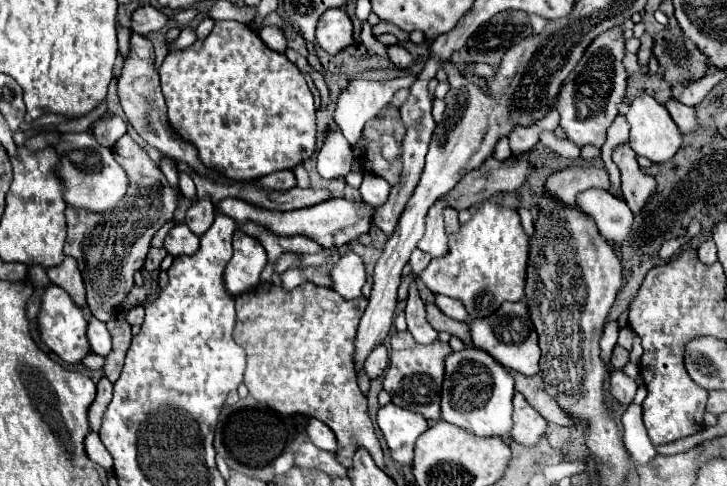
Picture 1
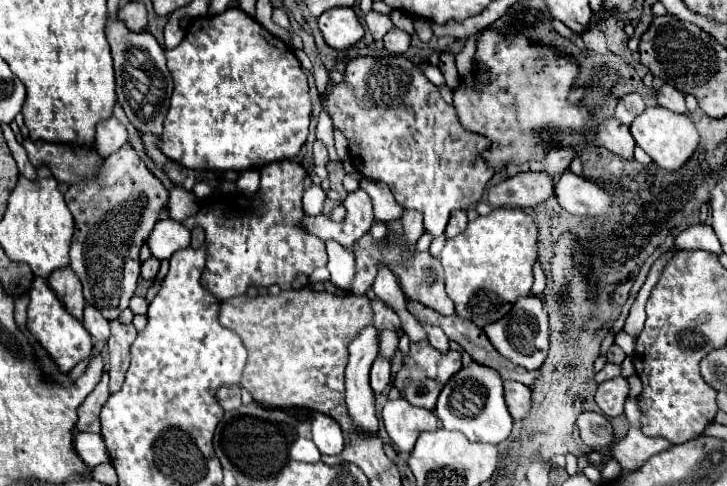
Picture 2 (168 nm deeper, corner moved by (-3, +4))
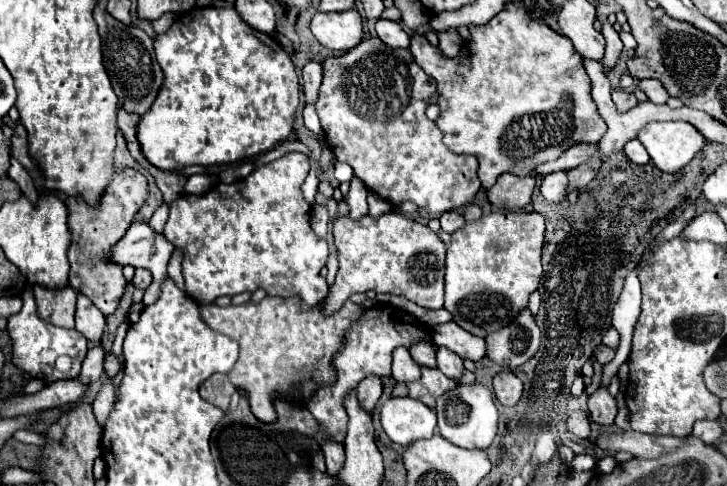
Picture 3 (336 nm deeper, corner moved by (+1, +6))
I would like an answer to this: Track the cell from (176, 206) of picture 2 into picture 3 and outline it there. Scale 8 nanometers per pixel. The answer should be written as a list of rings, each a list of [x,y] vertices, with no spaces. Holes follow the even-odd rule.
[[[164,202],[164,204],[154,212],[154,216],[150,218],[148,224],[150,224],[156,232],[162,232],[162,228],[164,228],[164,224],[166,224],[166,220],[168,220],[168,210],[170,210],[170,208],[168,208],[168,204]]]

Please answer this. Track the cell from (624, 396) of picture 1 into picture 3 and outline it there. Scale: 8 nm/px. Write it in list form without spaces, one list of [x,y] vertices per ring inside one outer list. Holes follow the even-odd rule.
[[[600,386],[594,394],[590,394],[588,408],[590,408],[592,420],[598,422],[598,424],[612,424],[616,414],[618,414],[616,398],[604,386]]]

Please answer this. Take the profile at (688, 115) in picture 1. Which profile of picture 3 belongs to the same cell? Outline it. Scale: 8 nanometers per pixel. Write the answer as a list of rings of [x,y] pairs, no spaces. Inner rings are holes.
[[[640,80],[638,86],[648,96],[648,100],[652,100],[654,104],[666,104],[668,98],[670,98],[668,92],[666,92],[666,88],[658,80]]]

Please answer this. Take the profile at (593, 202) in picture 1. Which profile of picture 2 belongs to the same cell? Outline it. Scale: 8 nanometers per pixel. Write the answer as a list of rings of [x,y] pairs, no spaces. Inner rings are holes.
[[[564,172],[556,180],[554,196],[558,204],[570,214],[604,216],[612,208],[612,198],[602,186],[572,172]]]

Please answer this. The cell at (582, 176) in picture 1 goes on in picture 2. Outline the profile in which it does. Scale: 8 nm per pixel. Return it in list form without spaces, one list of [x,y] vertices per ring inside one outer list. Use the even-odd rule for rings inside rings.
[[[518,174],[504,178],[488,190],[488,202],[494,208],[532,208],[554,194],[554,180],[548,174]]]

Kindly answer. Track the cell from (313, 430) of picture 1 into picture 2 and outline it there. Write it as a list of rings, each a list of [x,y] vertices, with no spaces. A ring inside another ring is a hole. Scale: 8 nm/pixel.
[[[313,412],[311,419],[312,440],[320,454],[330,454],[330,456],[338,456],[344,450],[344,434],[340,424],[320,412]]]

